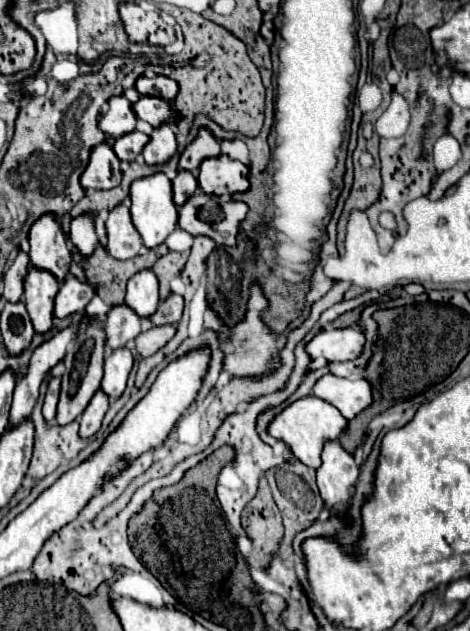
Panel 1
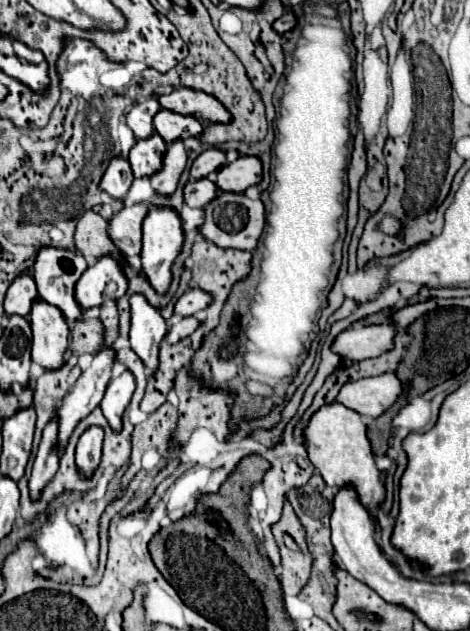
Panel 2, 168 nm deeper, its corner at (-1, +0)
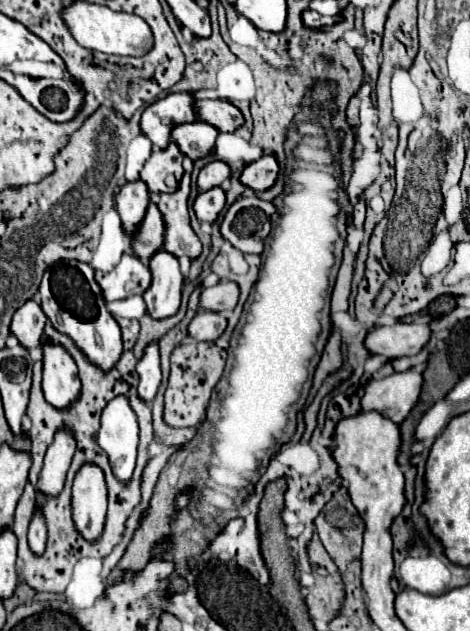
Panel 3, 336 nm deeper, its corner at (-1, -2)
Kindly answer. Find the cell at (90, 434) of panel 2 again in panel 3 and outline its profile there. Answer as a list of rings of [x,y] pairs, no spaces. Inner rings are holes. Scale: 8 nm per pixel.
[[[86,463],[74,479],[72,485],[72,519],[80,537],[88,543],[96,543],[104,533],[106,521],[106,483],[102,471]]]

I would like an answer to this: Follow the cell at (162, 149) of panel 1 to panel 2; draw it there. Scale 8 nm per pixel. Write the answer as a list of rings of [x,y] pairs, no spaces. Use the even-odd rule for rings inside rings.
[[[176,139],[176,141],[168,143],[168,149],[162,157],[162,167],[150,177],[152,187],[158,193],[170,195],[176,189],[184,167],[186,167],[186,151],[182,147],[182,141]]]

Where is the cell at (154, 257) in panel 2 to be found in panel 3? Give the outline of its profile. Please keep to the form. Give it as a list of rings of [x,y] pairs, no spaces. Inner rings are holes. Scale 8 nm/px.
[[[158,251],[150,259],[152,287],[144,293],[144,303],[154,319],[166,319],[178,313],[182,297],[182,273],[178,259],[166,251]]]

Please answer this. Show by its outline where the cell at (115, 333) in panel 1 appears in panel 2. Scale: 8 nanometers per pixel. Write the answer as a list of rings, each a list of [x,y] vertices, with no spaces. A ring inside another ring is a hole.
[[[114,347],[102,349],[100,353],[94,355],[92,365],[80,375],[74,391],[62,399],[62,405],[58,407],[60,451],[64,449],[76,423],[84,419],[102,401],[104,389],[112,377],[114,365],[116,365],[116,349]]]

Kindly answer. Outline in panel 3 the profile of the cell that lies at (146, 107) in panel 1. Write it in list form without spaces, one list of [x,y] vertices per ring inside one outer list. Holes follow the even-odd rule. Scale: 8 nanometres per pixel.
[[[194,121],[194,123],[184,123],[184,125],[176,127],[176,131],[172,131],[172,137],[178,143],[180,151],[188,159],[196,161],[214,151],[218,131],[216,131],[216,127],[212,127],[204,121]]]

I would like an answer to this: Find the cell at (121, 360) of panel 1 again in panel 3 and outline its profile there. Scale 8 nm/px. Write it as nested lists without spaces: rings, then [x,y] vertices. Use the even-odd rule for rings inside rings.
[[[124,395],[112,399],[112,403],[108,403],[104,409],[102,427],[98,431],[98,445],[110,457],[114,477],[122,483],[128,483],[136,467],[138,421]]]

